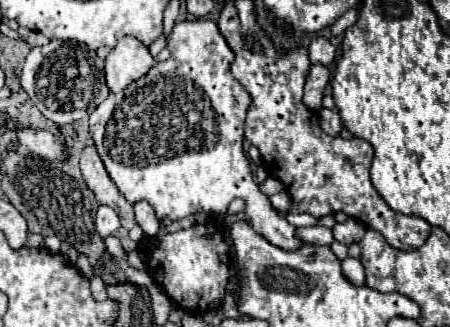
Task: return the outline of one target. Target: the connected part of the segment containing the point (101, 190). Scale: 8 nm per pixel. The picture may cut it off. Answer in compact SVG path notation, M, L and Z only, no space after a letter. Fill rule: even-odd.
M87 145L81 151L81 173L83 173L87 187L95 193L98 203L105 203L105 205L113 207L121 219L121 225L125 229L133 229L135 227L133 205L127 203L125 197L119 193L119 189L115 187L113 179L105 171L103 161L99 159L99 153L93 145Z

